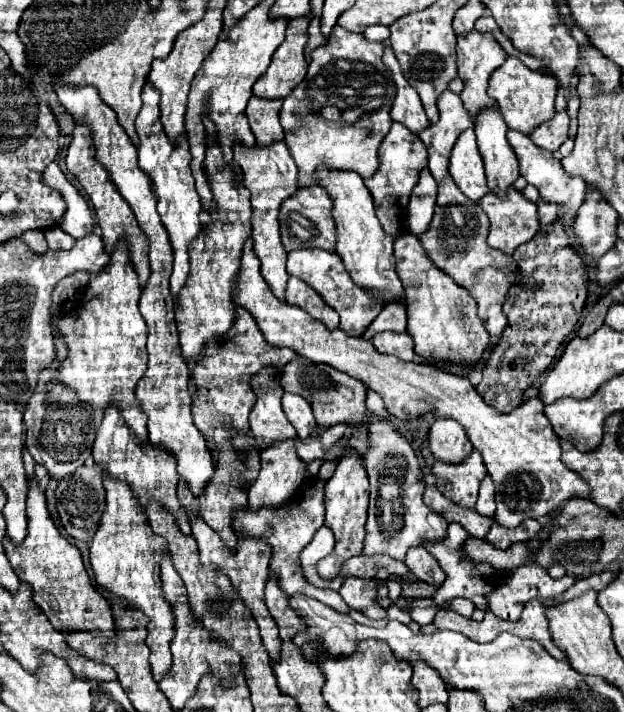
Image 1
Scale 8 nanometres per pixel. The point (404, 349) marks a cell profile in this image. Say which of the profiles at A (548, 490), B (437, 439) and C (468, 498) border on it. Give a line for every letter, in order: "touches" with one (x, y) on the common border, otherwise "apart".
A: touches (390, 354)
B: apart
C: apart

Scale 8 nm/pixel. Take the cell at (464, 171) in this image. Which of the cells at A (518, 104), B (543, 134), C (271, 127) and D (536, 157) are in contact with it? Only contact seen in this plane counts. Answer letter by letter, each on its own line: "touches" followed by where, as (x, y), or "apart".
A: apart
B: apart
C: apart
D: apart

